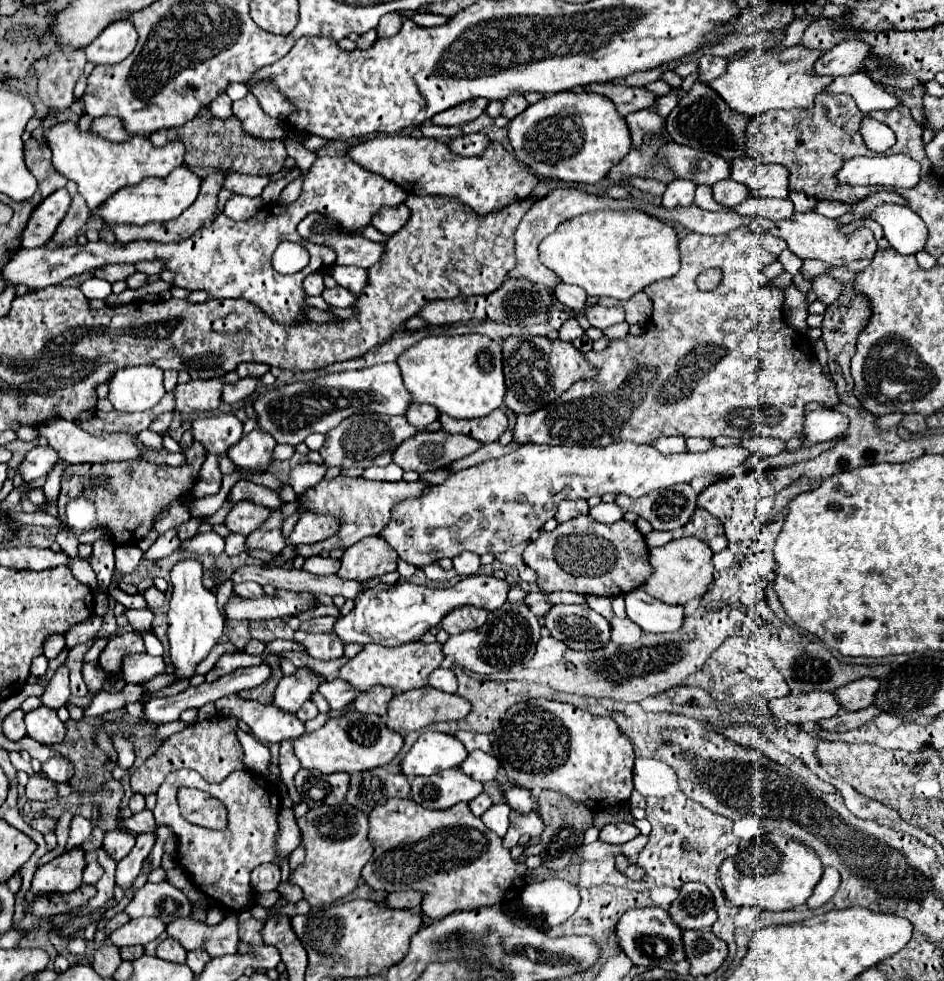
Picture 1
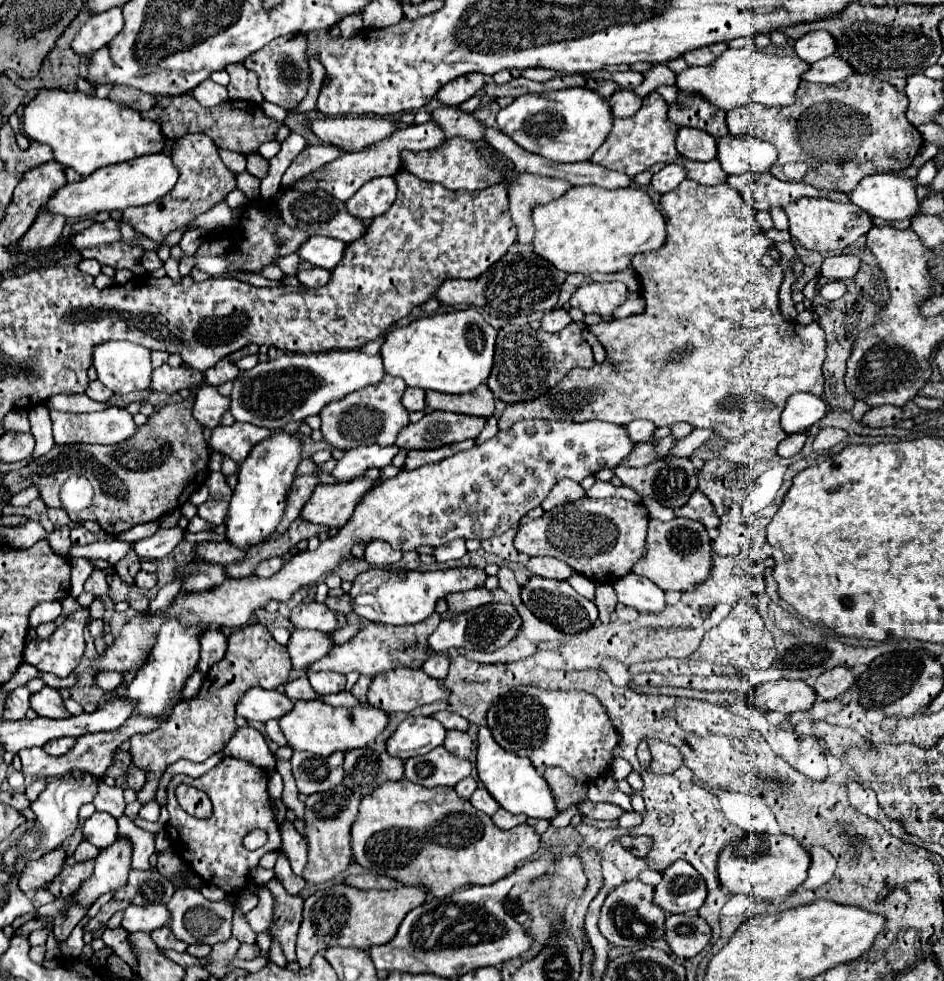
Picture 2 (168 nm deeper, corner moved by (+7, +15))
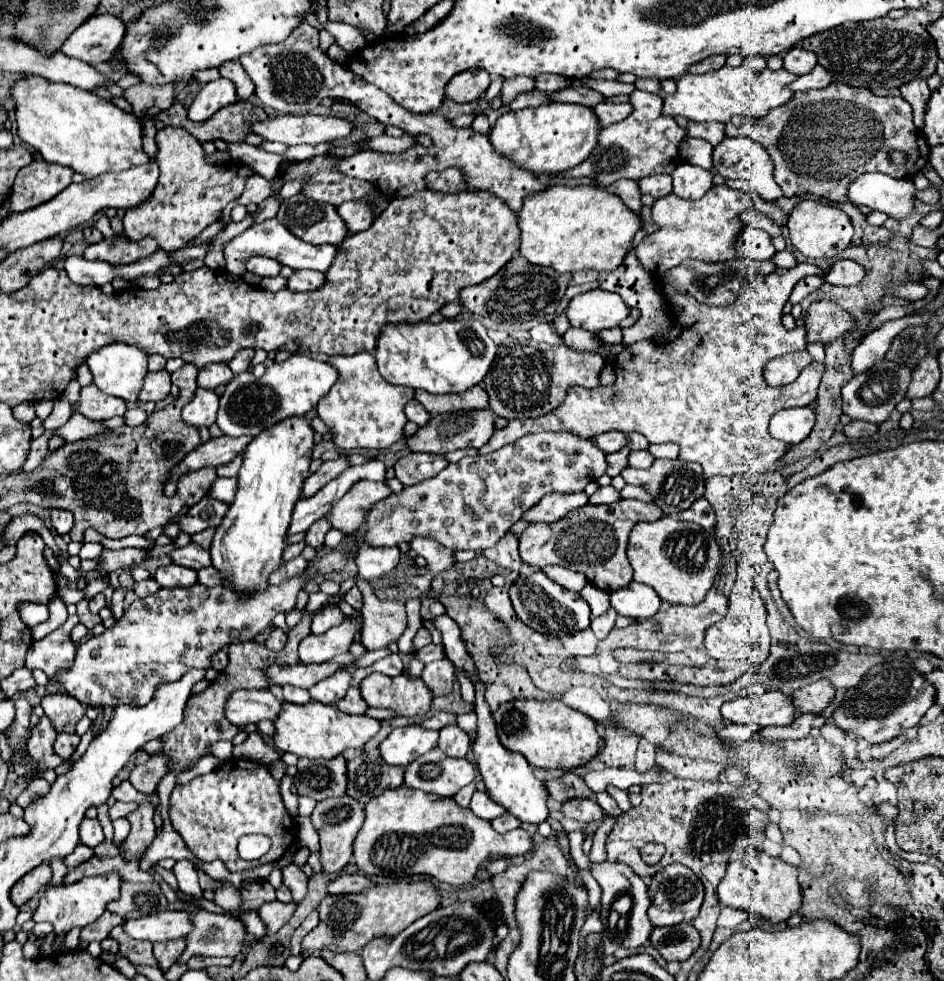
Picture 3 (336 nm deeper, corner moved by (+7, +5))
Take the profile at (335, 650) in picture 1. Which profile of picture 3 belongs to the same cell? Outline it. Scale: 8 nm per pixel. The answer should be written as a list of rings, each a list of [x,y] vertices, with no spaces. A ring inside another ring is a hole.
[[[327,604],[327,606],[323,606],[323,608],[313,616],[311,632],[313,632],[313,634],[323,634],[323,632],[327,632],[329,628],[341,624],[343,618],[345,618],[345,614],[341,612],[339,606],[335,606],[335,604]]]

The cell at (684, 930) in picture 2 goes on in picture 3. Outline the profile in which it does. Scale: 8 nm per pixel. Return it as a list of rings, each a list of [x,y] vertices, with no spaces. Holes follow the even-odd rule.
[[[677,924],[667,928],[655,928],[651,932],[651,944],[665,960],[687,960],[699,948],[699,932],[691,924]]]

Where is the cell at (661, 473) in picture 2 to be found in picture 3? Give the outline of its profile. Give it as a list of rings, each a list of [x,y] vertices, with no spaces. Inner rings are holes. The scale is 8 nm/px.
[[[657,458],[651,464],[651,468],[645,468],[645,470],[641,470],[641,468],[625,468],[621,472],[621,476],[625,478],[627,484],[643,486],[653,496],[653,502],[659,508],[663,508],[663,512],[667,516],[689,508],[695,500],[699,500],[703,496],[703,490],[705,490],[705,478],[703,478],[701,466],[693,464],[693,462],[683,462],[679,458],[675,458],[675,460]]]

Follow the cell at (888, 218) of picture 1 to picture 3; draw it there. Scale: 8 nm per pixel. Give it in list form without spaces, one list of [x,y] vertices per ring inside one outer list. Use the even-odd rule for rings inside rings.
[[[881,172],[861,174],[849,184],[847,200],[855,206],[881,210],[891,218],[905,218],[913,210],[917,188],[911,180],[895,180]]]

